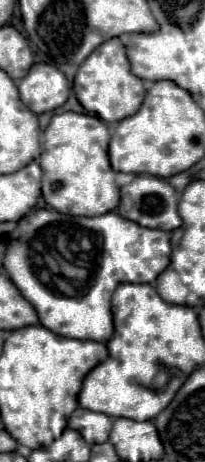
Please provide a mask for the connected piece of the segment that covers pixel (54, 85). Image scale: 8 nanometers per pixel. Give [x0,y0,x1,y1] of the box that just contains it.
[19,63,71,115]

